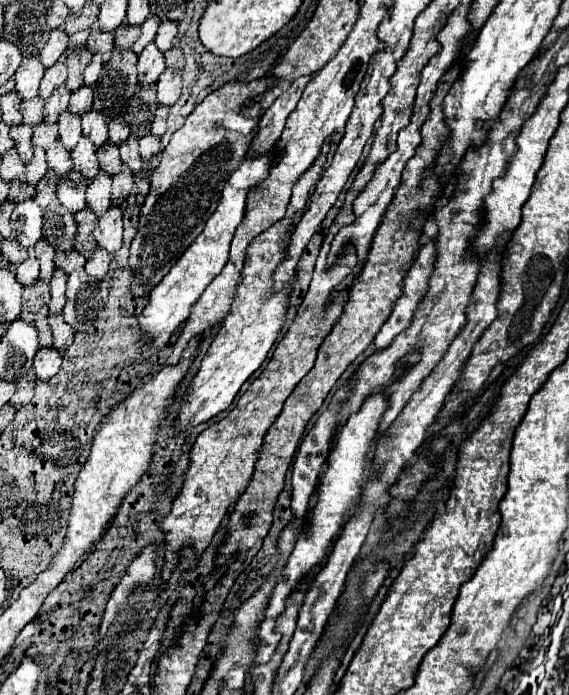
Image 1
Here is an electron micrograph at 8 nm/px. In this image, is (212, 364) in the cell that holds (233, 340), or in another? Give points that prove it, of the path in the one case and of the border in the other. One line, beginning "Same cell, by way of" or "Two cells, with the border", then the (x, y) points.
Same cell, by way of (223, 350)

